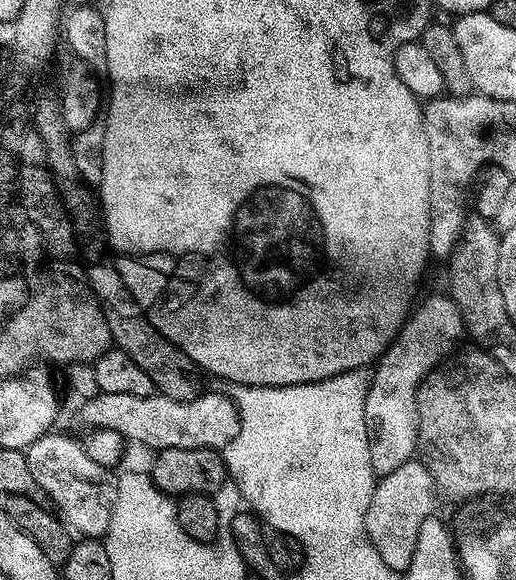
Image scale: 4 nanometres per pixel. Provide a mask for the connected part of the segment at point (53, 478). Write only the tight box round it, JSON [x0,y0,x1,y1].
[25,435,118,537]

